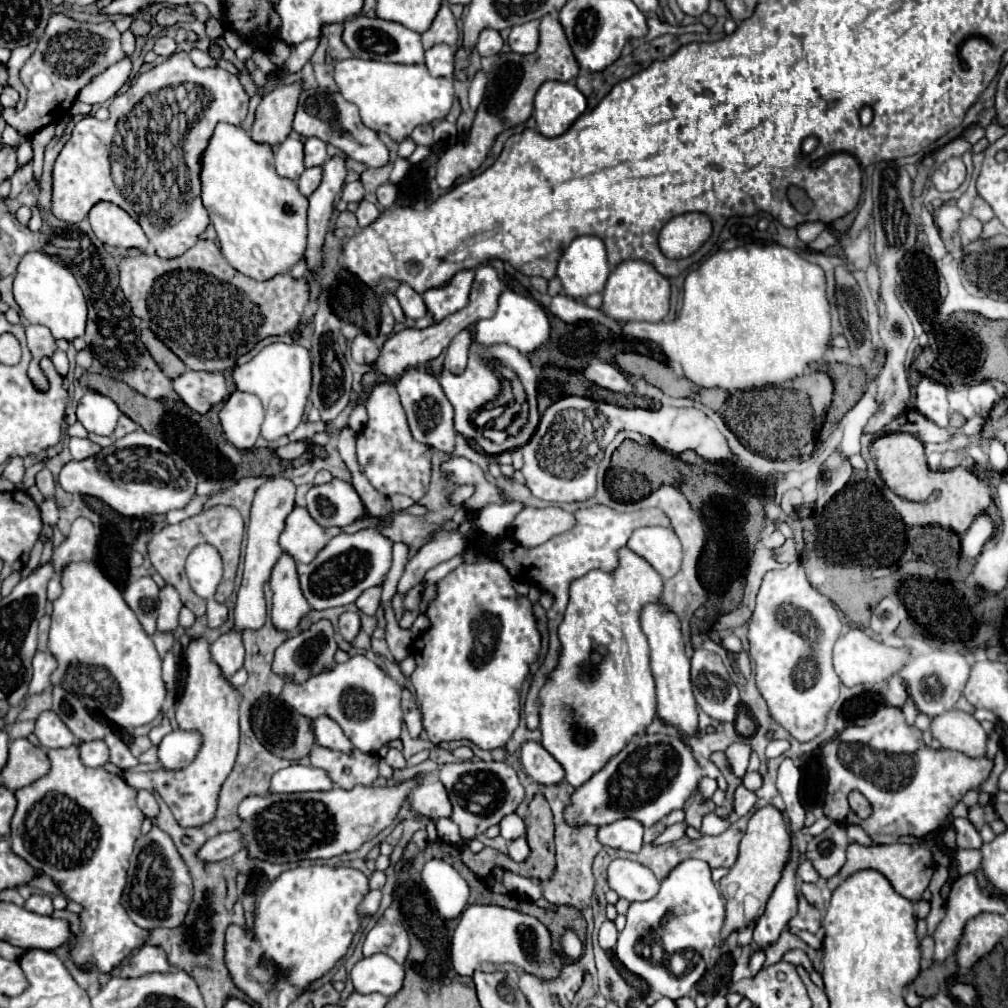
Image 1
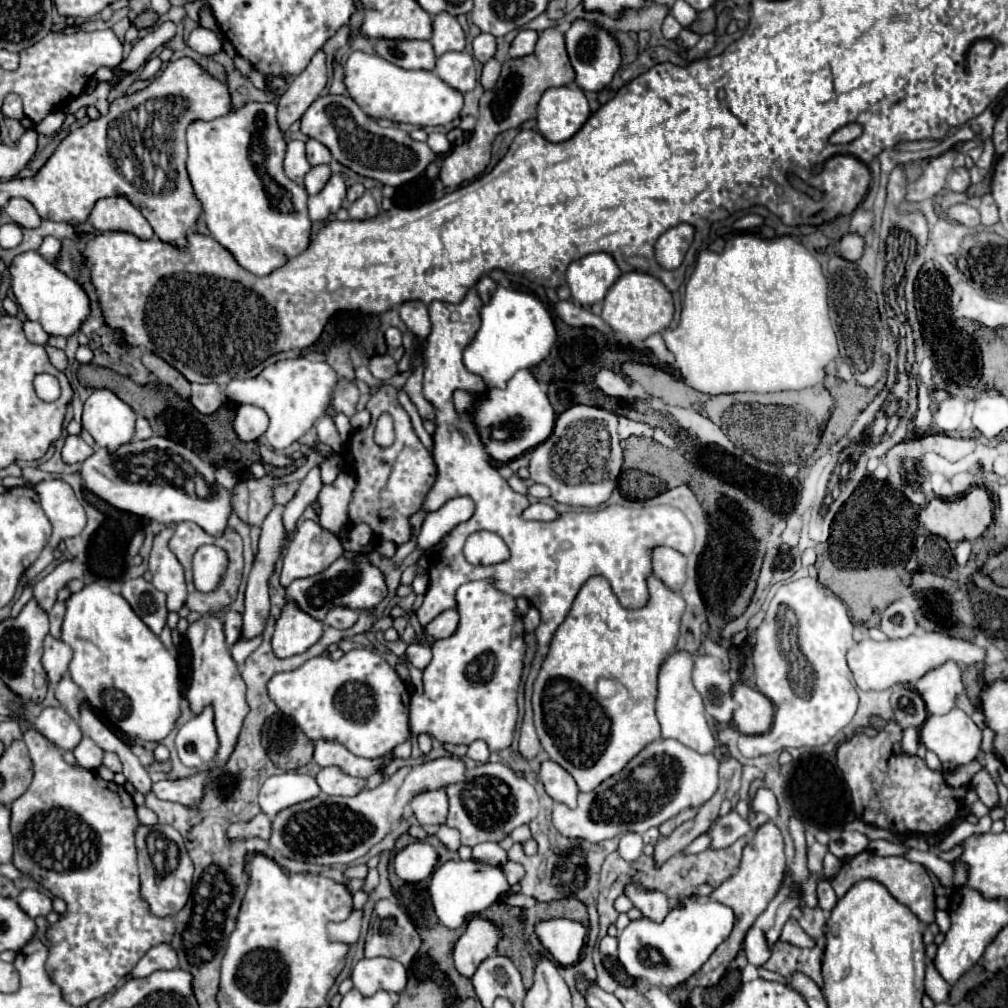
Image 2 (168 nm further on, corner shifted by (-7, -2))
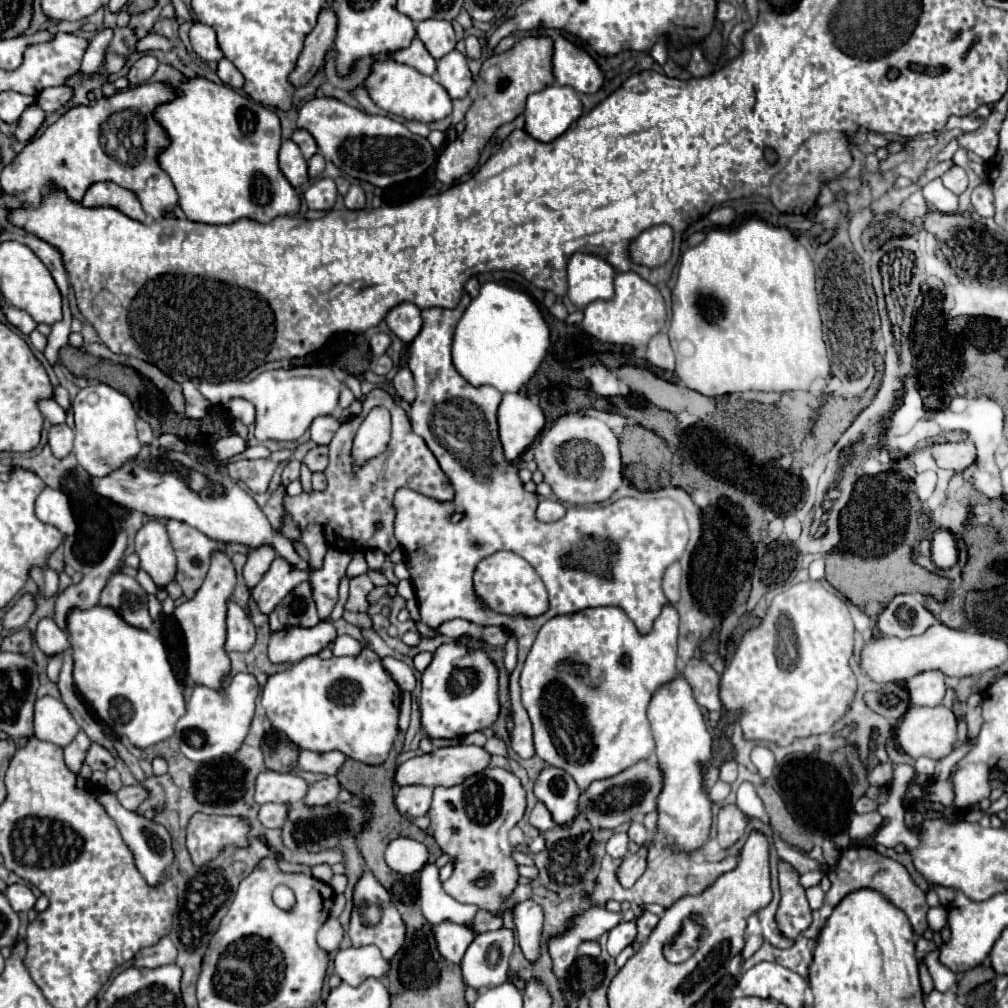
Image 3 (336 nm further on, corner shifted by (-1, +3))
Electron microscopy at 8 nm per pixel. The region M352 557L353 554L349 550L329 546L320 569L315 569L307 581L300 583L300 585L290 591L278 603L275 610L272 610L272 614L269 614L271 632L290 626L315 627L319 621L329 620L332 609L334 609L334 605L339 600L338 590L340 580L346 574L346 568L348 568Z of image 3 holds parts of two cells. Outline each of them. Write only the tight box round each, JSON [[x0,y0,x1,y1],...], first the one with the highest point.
[[307,546,352,621],[269,581,319,632]]

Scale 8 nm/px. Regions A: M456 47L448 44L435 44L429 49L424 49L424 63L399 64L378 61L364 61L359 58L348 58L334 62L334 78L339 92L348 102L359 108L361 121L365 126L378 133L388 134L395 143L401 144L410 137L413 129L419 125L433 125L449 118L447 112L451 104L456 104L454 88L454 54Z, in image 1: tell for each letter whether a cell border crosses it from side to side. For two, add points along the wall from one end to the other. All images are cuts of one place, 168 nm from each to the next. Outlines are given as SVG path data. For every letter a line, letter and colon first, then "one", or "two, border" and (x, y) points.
A: two, border (423, 64), (432, 75), (451, 77), (453, 79)

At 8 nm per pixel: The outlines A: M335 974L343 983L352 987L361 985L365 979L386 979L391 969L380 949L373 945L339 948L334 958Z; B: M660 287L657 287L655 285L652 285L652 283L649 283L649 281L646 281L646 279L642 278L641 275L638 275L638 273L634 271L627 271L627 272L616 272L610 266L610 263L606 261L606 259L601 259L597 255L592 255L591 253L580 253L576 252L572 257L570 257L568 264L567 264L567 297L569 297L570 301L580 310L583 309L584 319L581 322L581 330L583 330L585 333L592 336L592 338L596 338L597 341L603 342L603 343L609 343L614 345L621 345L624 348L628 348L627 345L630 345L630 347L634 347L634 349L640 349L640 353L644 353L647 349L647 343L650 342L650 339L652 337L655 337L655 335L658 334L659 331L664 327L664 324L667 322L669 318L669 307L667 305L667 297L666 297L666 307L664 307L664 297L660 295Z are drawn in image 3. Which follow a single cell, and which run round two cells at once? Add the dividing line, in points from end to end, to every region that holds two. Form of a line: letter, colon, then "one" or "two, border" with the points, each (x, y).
A: one
B: two, border (617, 272), (613, 276), (614, 293), (611, 297), (596, 299), (583, 310)

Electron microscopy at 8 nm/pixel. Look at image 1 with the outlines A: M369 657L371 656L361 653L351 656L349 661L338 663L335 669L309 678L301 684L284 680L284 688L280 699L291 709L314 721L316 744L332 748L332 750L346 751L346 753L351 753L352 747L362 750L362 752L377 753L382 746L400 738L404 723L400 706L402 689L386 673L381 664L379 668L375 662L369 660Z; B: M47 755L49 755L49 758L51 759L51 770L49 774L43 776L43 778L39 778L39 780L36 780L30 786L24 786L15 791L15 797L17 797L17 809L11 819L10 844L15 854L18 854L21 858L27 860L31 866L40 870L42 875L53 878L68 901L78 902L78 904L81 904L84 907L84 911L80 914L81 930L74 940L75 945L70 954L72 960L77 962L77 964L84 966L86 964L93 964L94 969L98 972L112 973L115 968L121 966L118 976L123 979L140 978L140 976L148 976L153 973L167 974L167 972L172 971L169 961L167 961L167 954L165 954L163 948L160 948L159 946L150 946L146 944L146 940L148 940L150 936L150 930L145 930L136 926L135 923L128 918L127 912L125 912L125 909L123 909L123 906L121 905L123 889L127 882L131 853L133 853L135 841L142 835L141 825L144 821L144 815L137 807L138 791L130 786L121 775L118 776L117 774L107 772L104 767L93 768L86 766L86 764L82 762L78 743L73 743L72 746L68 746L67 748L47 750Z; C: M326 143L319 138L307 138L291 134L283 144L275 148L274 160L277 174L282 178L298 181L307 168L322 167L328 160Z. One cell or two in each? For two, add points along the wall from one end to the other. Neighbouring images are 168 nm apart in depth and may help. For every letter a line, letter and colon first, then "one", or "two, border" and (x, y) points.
A: two, border (313, 720), (318, 715), (329, 715), (342, 727), (342, 731), (352, 746)
B: two, border (145, 944), (141, 945), (120, 965)
C: two, border (304, 139), (303, 165), (305, 169)

